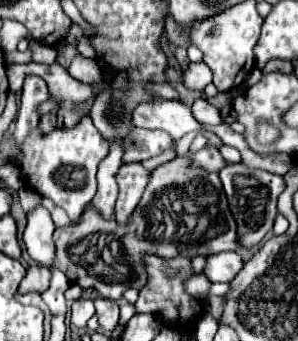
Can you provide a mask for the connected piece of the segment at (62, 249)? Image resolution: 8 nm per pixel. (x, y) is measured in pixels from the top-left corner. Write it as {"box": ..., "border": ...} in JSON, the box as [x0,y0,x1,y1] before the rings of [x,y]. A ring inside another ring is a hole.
{"box":[54,134,238,300],"border":[[[200,134],[194,138],[188,154],[178,156],[176,160],[154,168],[150,172],[150,180],[144,190],[144,196],[142,196],[140,204],[136,206],[136,210],[130,214],[126,224],[118,224],[116,216],[104,218],[100,212],[96,212],[92,206],[88,206],[80,224],[56,228],[56,232],[54,232],[54,242],[56,242],[54,268],[62,270],[70,278],[70,282],[80,284],[82,288],[94,288],[100,296],[104,296],[108,300],[120,300],[128,288],[142,290],[148,284],[144,254],[156,254],[156,256],[170,260],[176,256],[210,256],[210,254],[218,254],[218,252],[226,252],[226,250],[236,250],[238,248],[236,224],[234,224],[232,212],[228,208],[228,200],[226,200],[218,174],[214,174],[210,170],[206,172],[206,168],[192,166],[192,156],[206,144],[208,144],[208,140]]]}

